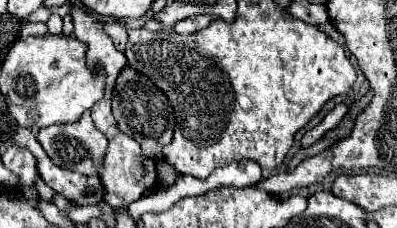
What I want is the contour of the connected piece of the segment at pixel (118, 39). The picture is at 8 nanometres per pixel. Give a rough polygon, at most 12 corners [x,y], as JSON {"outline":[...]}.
{"outline":[[105,25],[105,33],[119,51],[125,51],[127,31],[121,25]]}

